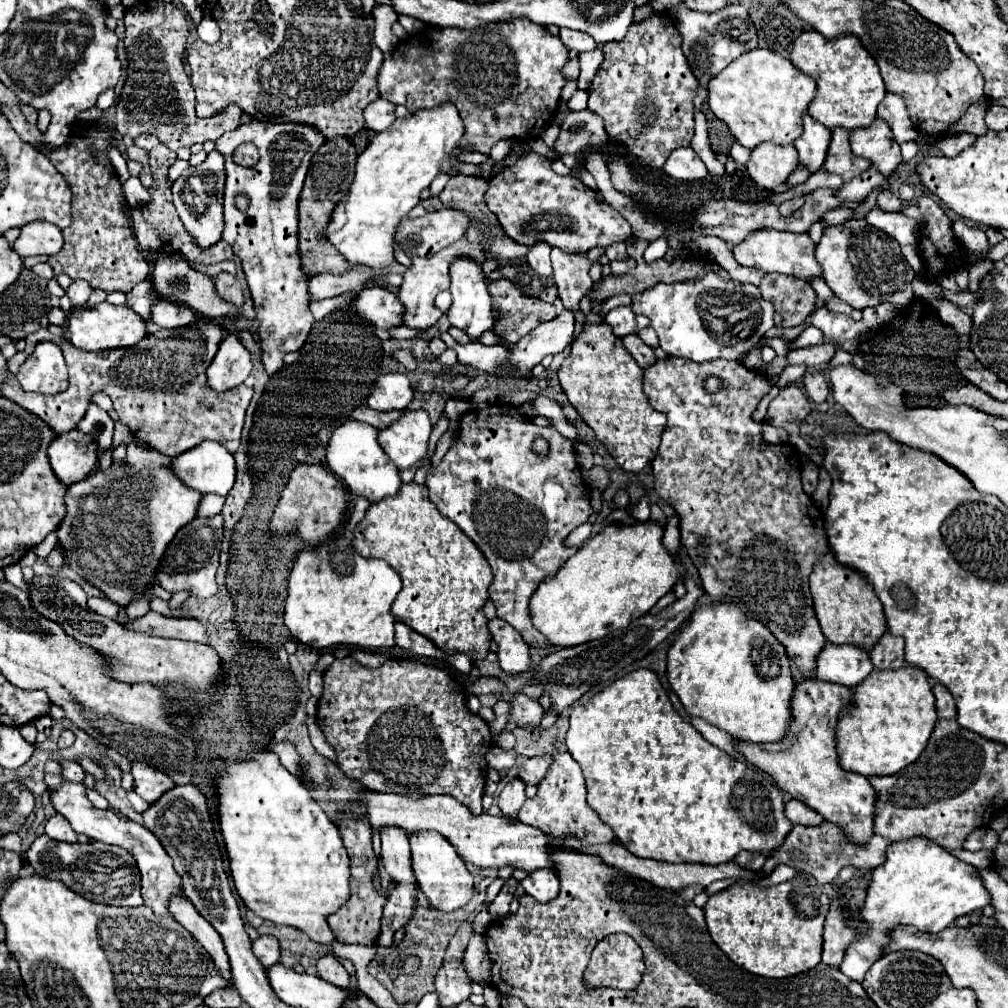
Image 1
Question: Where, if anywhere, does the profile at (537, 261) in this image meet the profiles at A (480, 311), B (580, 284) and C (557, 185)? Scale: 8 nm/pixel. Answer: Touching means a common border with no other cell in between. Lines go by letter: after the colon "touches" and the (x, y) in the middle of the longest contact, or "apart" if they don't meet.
A: apart
B: touches (550, 263)
C: touches (541, 242)

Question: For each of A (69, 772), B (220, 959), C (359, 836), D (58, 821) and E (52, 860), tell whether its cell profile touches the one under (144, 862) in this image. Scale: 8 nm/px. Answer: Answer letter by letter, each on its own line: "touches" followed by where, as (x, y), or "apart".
A: touches (73, 782)
B: touches (170, 900)
C: apart
D: touches (67, 821)
E: touches (133, 859)

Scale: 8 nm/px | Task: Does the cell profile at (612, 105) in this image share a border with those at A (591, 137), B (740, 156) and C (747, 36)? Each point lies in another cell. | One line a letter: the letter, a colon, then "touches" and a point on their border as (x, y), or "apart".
A: touches (602, 122)
B: apart
C: touches (682, 49)

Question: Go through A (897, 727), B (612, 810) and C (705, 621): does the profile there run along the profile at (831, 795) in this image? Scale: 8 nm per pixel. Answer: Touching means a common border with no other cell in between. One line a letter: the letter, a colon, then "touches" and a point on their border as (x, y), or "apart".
A: touches (836, 743)
B: touches (769, 775)
C: touches (789, 728)

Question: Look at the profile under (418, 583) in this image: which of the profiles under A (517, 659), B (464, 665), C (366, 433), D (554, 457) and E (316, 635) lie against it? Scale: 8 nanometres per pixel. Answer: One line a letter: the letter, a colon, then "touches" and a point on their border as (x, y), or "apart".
A: touches (489, 629)
B: touches (465, 653)
C: touches (388, 495)
D: touches (464, 534)
E: touches (389, 565)

